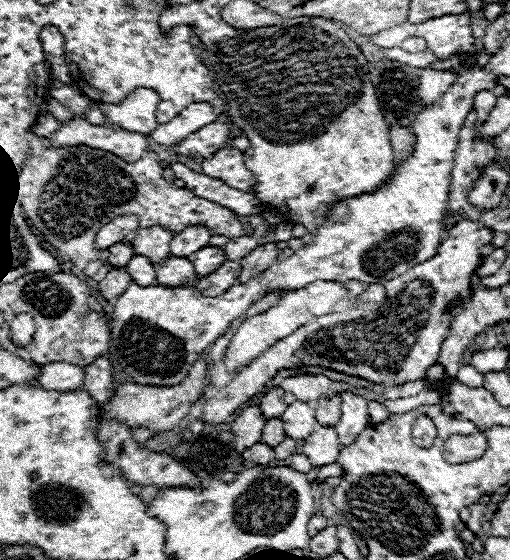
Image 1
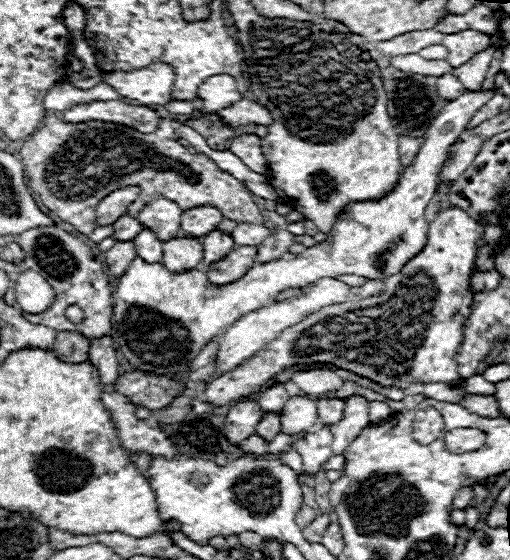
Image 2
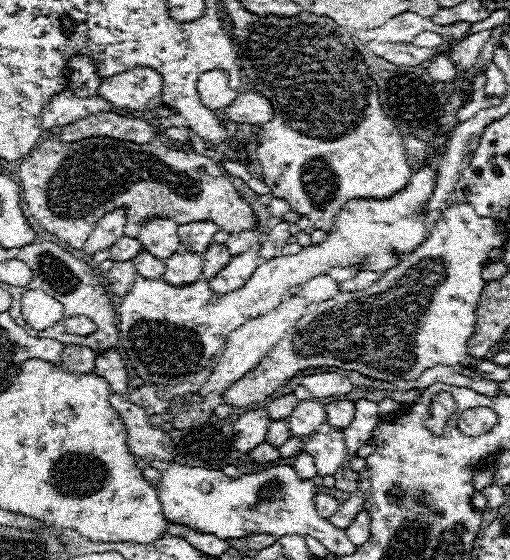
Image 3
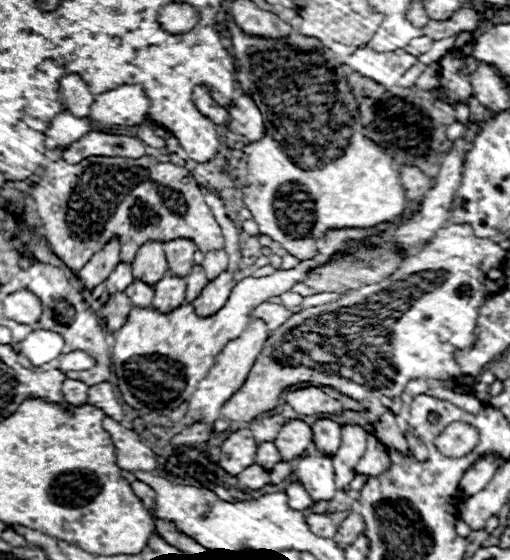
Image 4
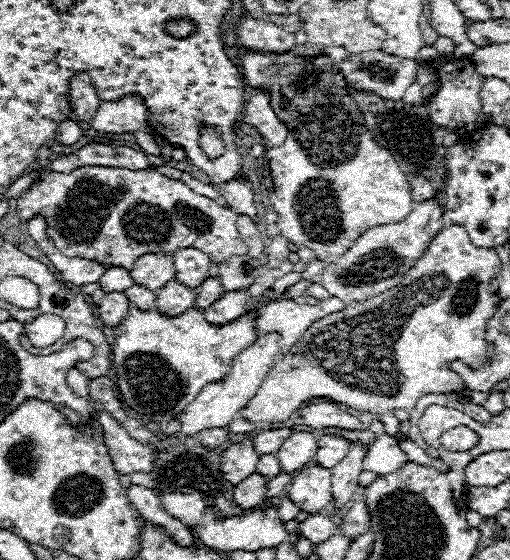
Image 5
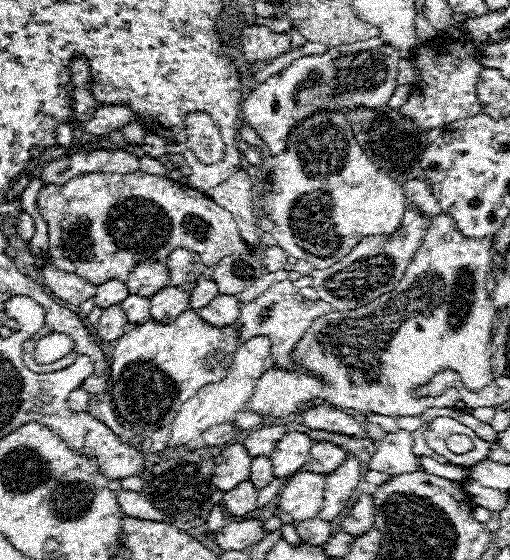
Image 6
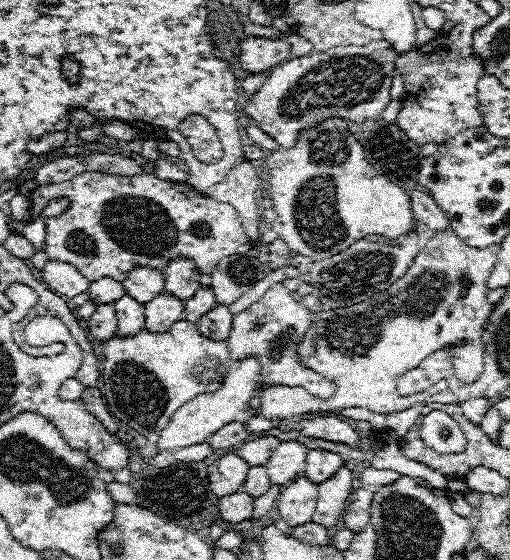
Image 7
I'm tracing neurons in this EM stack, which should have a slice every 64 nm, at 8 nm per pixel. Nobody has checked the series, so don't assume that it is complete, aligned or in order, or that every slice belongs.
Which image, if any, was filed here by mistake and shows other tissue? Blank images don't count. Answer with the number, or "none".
none

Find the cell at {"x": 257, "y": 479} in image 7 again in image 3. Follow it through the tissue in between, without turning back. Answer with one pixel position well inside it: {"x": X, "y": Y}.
{"x": 279, "y": 434}

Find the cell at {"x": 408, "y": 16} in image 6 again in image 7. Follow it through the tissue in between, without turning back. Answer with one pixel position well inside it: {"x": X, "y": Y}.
{"x": 387, "y": 8}

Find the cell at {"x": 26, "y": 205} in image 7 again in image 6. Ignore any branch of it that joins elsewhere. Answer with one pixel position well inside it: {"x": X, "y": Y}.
{"x": 25, "y": 228}

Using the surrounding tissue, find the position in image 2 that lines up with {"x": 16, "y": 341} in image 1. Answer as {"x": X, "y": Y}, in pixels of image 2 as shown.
{"x": 26, "y": 302}

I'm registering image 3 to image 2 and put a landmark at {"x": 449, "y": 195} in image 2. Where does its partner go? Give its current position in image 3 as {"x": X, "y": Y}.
{"x": 460, "y": 190}

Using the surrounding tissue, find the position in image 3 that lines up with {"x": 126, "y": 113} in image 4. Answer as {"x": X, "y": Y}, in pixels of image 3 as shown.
{"x": 134, "y": 99}

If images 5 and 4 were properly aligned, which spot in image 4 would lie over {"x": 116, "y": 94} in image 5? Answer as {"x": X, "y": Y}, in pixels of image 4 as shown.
{"x": 110, "y": 90}

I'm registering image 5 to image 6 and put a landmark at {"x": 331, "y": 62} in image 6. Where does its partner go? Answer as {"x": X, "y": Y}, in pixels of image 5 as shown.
{"x": 340, "y": 66}

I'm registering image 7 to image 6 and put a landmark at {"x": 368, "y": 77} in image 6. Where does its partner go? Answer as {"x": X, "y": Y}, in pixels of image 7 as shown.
{"x": 369, "y": 80}

